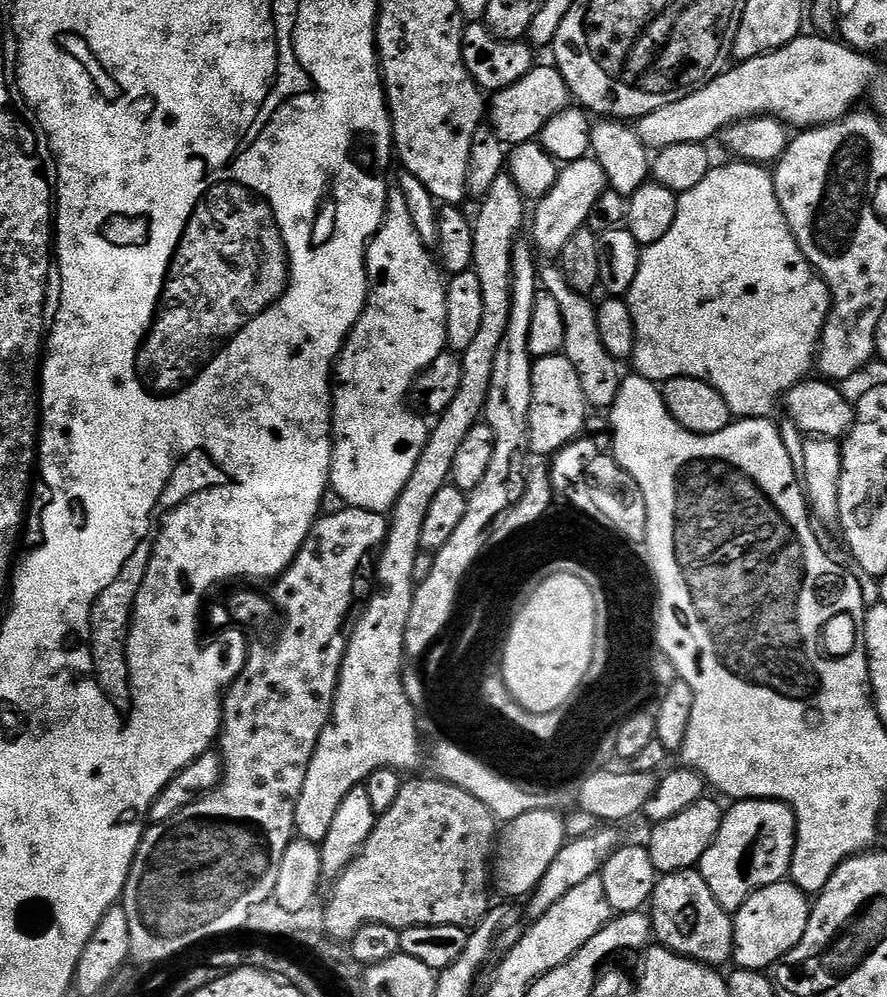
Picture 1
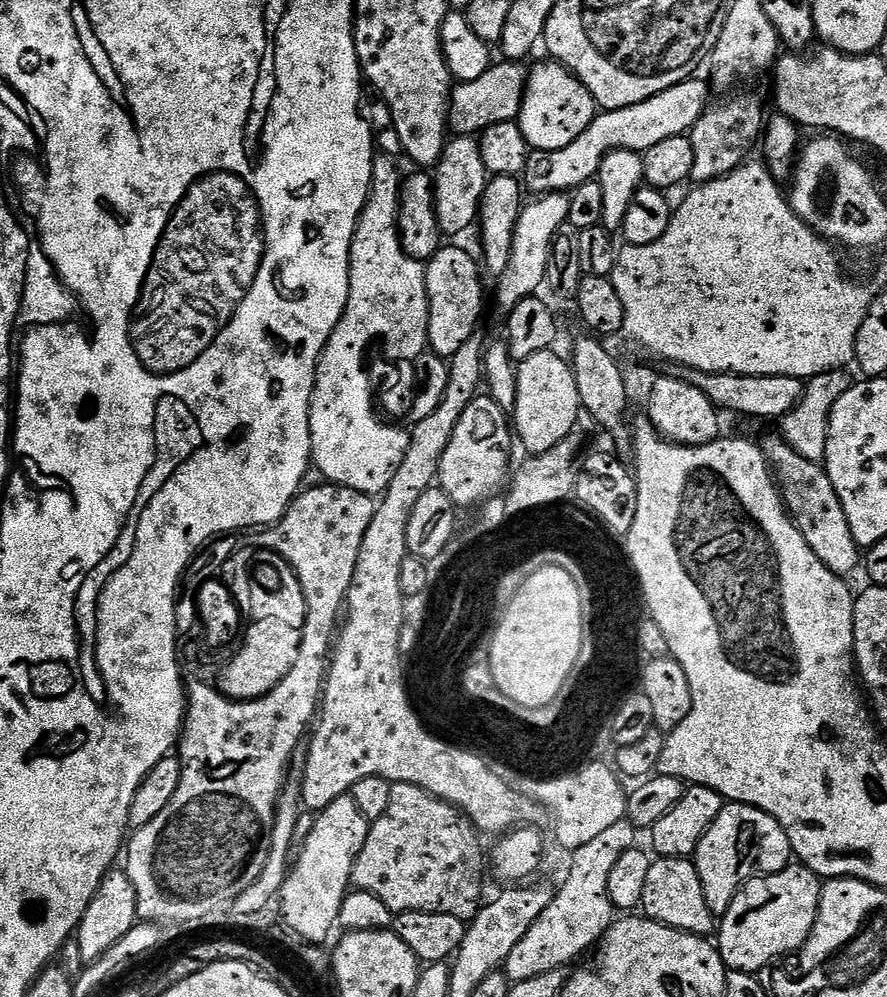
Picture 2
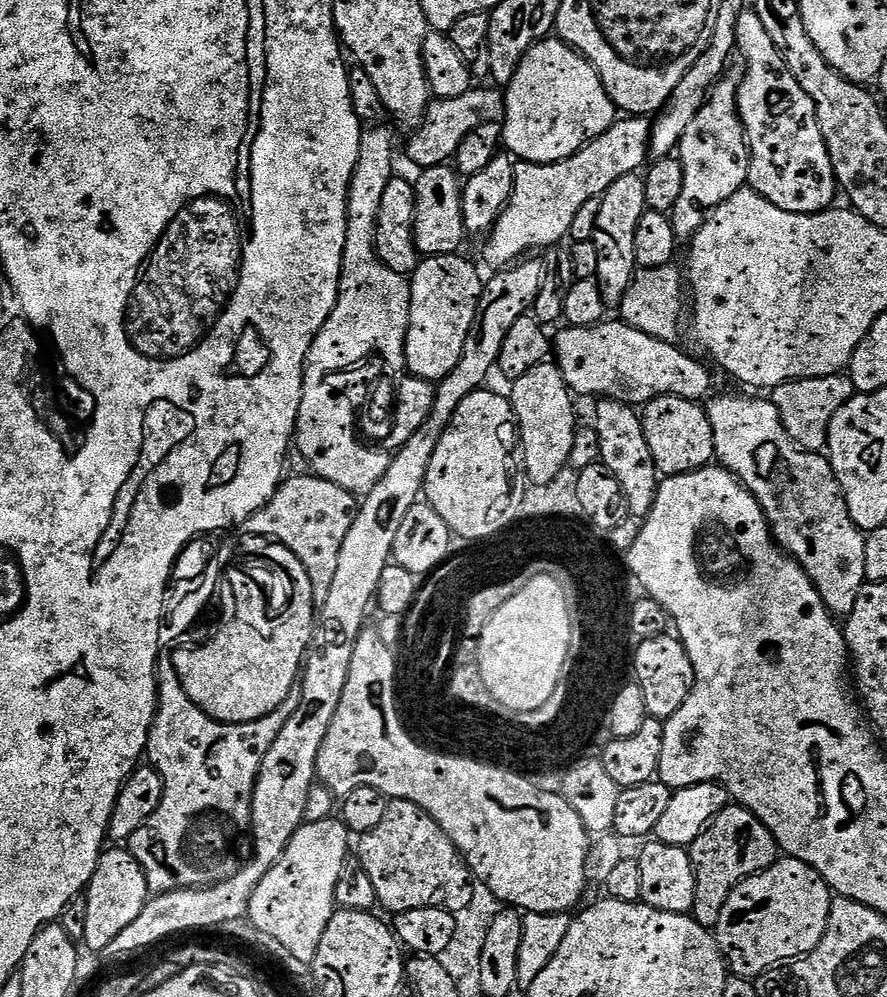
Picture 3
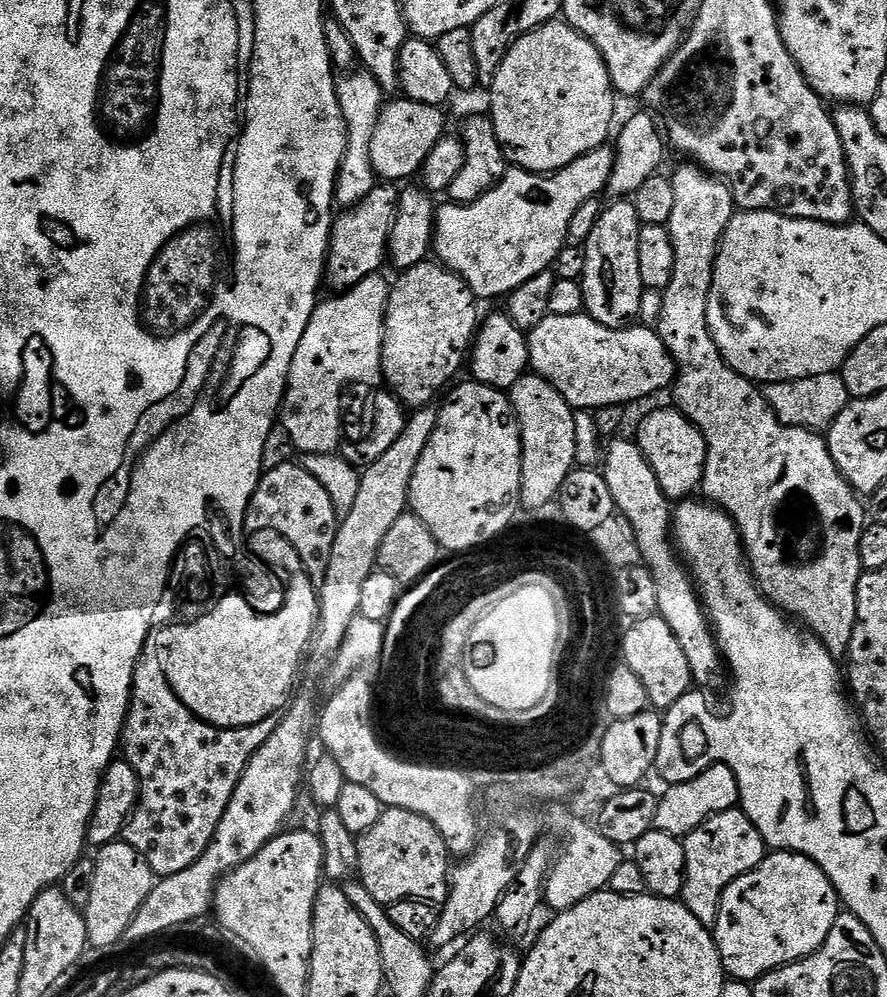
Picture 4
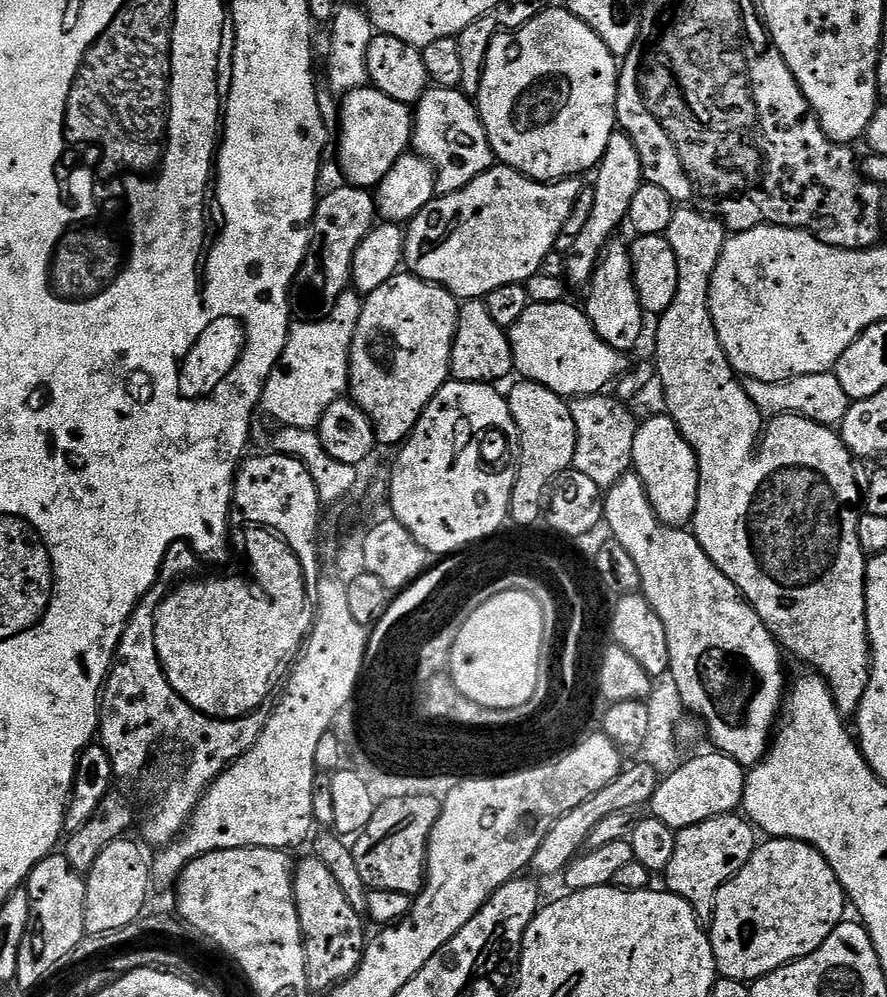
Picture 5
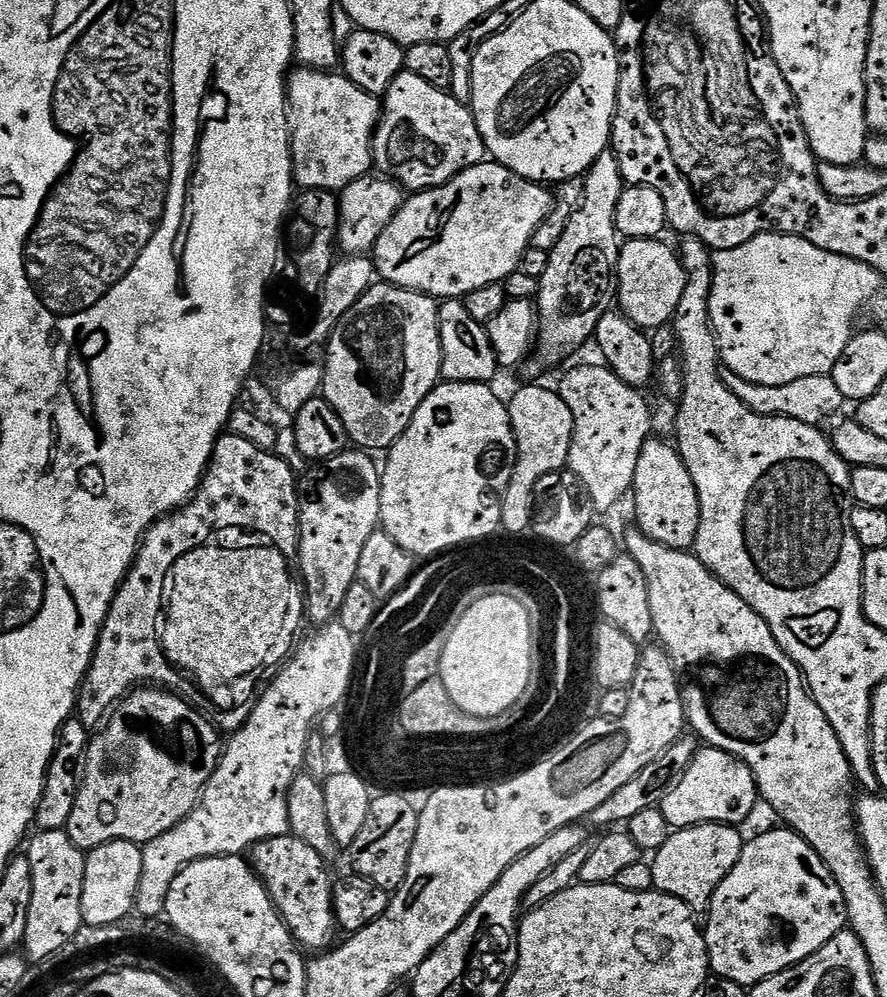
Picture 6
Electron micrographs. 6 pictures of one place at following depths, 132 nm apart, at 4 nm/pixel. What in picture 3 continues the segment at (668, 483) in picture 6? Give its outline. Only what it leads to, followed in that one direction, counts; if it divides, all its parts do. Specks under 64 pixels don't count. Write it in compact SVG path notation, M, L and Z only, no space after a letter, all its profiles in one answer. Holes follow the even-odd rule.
M659 396L643 405L642 419L646 442L650 442L650 454L654 454L656 470L667 478L707 468L713 463L714 430L710 430L707 411L697 401L677 396Z

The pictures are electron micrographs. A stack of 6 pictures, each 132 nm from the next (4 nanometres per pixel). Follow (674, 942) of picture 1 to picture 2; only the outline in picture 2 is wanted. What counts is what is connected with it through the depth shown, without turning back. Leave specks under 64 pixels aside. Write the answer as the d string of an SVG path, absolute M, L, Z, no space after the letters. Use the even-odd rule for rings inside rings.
M661 856L653 859L646 878L646 886L642 889L640 908L648 919L657 920L659 924L695 936L711 937L718 928L717 917L713 916L710 906L706 906L706 894L702 894L702 882L698 878L696 865L688 858Z

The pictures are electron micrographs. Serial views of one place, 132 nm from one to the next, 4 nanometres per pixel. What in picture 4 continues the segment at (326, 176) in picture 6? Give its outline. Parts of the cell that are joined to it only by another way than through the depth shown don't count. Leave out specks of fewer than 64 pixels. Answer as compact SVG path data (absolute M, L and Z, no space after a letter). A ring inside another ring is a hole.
M407 98L399 99L389 99L381 108L380 116L374 126L374 136L370 142L370 162L374 166L377 177L384 182L404 182L400 180L414 175L415 172L417 175L423 169L430 150L434 150L434 146L446 135L443 111L440 108L431 108L422 102L414 102Z

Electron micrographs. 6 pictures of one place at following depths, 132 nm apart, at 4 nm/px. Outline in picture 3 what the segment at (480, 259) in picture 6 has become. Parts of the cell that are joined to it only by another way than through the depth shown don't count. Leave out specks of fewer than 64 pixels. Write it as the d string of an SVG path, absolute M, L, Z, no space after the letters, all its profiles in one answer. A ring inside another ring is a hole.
M628 116L617 119L597 140L591 140L582 151L556 164L517 163L508 207L483 241L485 262L492 270L504 270L523 261L531 248L547 250L559 245L563 241L560 239L571 233L574 218L586 202L603 196L618 178L639 173L645 167L650 156L648 139L651 133L651 119Z

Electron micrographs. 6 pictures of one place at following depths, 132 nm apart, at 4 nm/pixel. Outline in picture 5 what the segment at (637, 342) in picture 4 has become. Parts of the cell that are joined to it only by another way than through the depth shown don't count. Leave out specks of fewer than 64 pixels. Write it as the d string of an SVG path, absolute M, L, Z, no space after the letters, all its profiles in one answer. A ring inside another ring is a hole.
M529 303L526 314L522 314L522 318L507 329L508 340L512 343L512 363L524 380L533 380L535 384L554 390L554 394L559 396L577 398L601 395L613 381L624 376L625 357L598 338L583 307L575 308L568 303Z

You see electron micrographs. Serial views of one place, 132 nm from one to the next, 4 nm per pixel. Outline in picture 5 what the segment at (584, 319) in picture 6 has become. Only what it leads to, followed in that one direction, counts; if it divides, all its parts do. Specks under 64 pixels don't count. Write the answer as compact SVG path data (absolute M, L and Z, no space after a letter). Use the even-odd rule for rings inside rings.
M623 130L613 132L610 142L606 146L606 154L600 159L598 167L595 169L594 177L596 181L591 181L590 186L594 190L594 210L590 210L590 218L586 222L582 234L578 234L578 242L574 242L572 251L566 256L566 276L569 281L571 279L576 284L587 285L592 279L596 265L600 263L600 254L604 248L613 239L612 236L628 219L628 211L630 210L630 202L634 202L634 194L638 194L641 184L645 183L644 171L642 170L642 162L638 158L638 150L634 146L632 137Z

